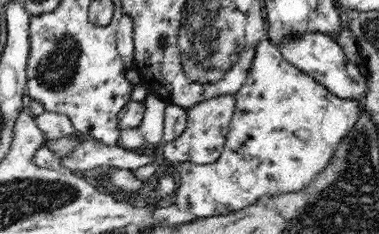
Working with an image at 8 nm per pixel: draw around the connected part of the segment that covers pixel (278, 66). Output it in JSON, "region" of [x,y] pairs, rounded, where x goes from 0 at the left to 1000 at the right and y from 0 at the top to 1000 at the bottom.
{"region":[[[697,150],[686,171],[686,184],[675,197],[673,231],[668,244],[668,265],[654,308],[654,329],[644,363],[620,397],[623,449],[617,457],[617,483],[607,517],[602,568],[588,620],[583,654],[565,688],[565,697],[544,705],[522,705],[501,688],[485,688],[456,709],[456,731],[462,735],[464,769],[464,816],[459,825],[459,863],[470,897],[496,910],[507,910],[517,932],[565,932],[565,927],[591,927],[607,910],[620,910],[670,876],[681,850],[691,842],[739,842],[739,833],[755,833],[760,825],[786,825],[786,816],[802,816],[813,808],[813,795],[828,774],[828,761],[850,739],[860,709],[871,697],[892,615],[918,577],[923,556],[934,556],[931,543],[953,496],[955,462],[950,440],[939,427],[908,427],[892,419],[892,410],[865,393],[860,368],[839,355],[828,333],[818,329],[810,312],[802,312],[794,295],[760,269],[749,239],[741,231],[739,209],[723,197],[712,171]]]}

